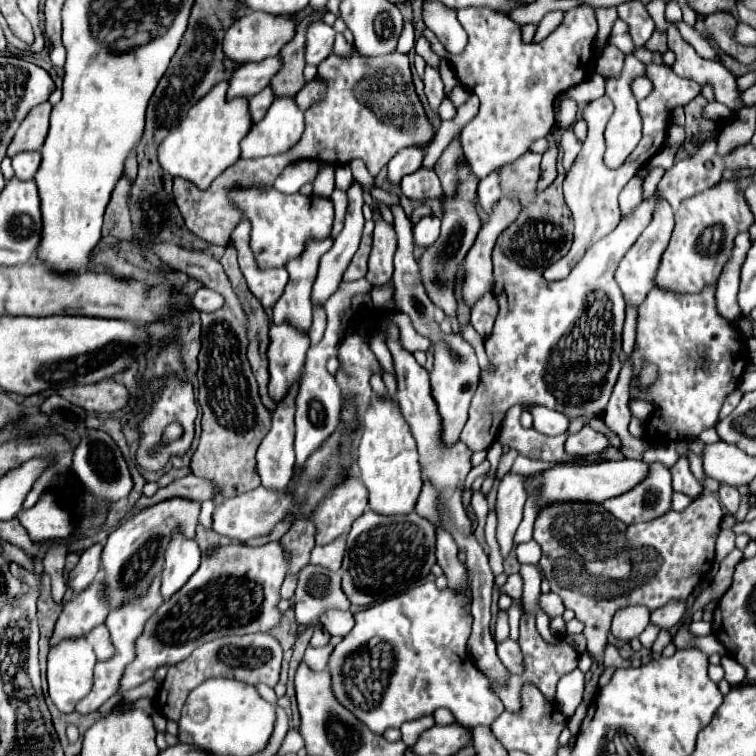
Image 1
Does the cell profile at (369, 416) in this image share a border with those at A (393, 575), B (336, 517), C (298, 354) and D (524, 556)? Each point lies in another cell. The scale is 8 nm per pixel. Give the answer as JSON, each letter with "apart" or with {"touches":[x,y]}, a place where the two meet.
{"A":{"touches":[391,514]},"B":{"touches":[366,490]},"C":"apart","D":"apart"}

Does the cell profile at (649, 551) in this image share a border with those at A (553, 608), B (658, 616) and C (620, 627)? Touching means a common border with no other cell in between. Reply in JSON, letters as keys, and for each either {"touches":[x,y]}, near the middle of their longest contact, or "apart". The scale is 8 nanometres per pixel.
{"A":{"touches":[560,598]},"B":{"touches":[668,601]},"C":{"touches":[627,606]}}

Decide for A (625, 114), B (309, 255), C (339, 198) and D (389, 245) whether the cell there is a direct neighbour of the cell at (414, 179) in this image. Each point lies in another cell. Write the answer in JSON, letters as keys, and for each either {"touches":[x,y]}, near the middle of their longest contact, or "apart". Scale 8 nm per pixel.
{"A":"apart","B":"apart","C":"apart","D":"apart"}

